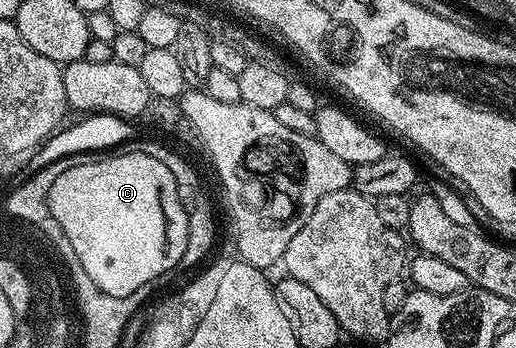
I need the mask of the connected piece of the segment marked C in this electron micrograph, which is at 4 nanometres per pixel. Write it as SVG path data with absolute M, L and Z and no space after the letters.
M131 153L113 160L105 160L105 164L89 164L89 168L73 168L73 172L65 172L57 184L53 184L53 212L57 212L57 220L65 224L65 232L69 232L69 240L73 240L73 248L77 248L77 256L81 256L85 268L89 268L91 276L88 278L99 286L107 294L118 298L139 290L144 284L152 285L164 272L169 272L173 267L180 265L184 258L184 247L187 246L189 213L187 204L180 200L177 193L177 184L171 171L167 170L162 162L156 158L148 157L147 154Z

